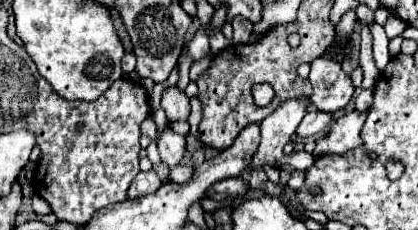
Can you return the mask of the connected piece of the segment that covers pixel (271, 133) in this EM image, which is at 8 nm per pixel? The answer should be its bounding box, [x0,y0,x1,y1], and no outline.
[250,98,310,168]

